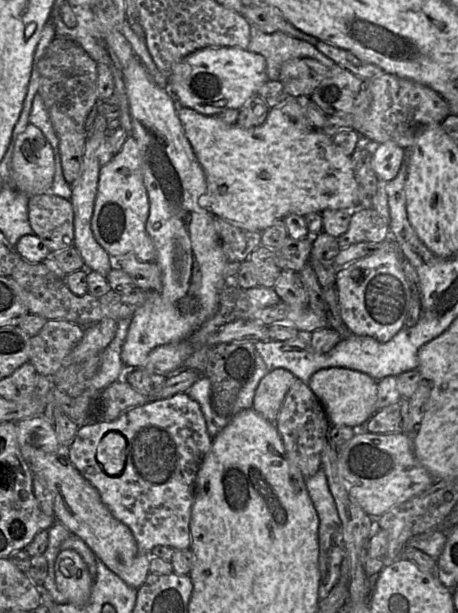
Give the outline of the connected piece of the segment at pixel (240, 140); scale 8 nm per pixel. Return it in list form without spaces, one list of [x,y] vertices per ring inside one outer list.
[[[288,96],[281,104],[270,109],[266,120],[261,125],[250,129],[239,127],[236,124],[226,124],[219,116],[207,116],[185,106],[178,106],[178,116],[184,128],[185,135],[204,170],[207,182],[205,205],[215,216],[223,218],[240,228],[262,232],[277,220],[284,219],[290,214],[306,216],[312,212],[321,213],[325,209],[354,209],[358,207],[359,187],[355,179],[351,156],[346,155],[335,145],[333,139],[322,132],[322,130],[318,130],[312,126],[310,121],[304,116],[302,106],[297,97]]]

